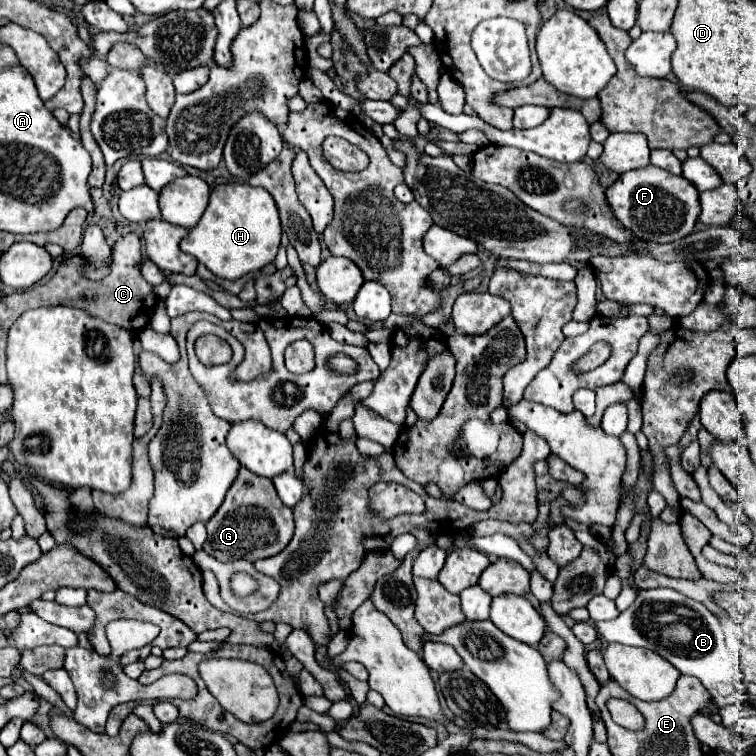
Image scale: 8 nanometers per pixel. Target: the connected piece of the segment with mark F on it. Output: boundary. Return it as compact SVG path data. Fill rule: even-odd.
M656 166L622 174L612 186L606 188L606 200L620 224L636 238L662 244L676 242L678 238L684 238L688 232L692 232L700 214L698 190L686 178L674 176Z

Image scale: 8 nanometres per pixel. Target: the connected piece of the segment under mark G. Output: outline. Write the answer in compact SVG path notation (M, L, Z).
M240 468L240 474L228 490L220 510L208 520L208 540L204 544L204 552L220 562L234 562L240 558L254 562L282 552L292 540L292 534L292 510L280 502L272 480Z

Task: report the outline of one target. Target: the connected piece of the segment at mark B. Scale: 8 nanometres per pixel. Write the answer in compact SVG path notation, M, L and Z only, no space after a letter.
M672 588L638 590L630 608L614 620L596 622L596 628L606 642L650 648L680 670L680 674L698 678L710 696L728 700L726 704L746 704L752 700L742 680L740 662L734 660L718 618L704 604L690 600Z

